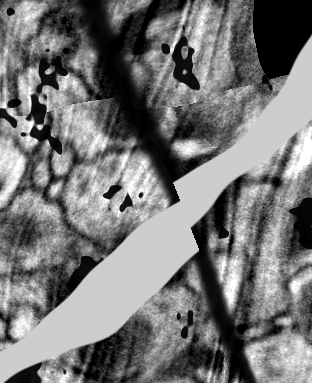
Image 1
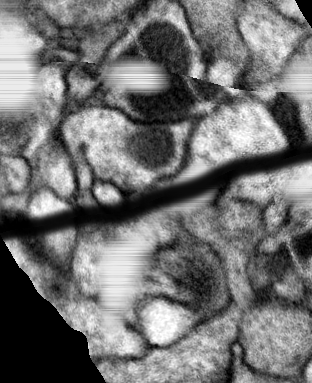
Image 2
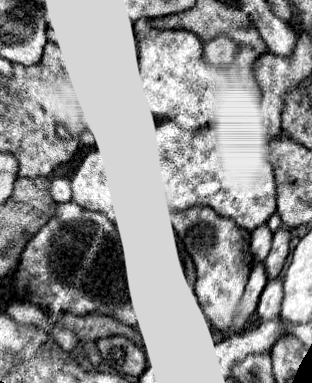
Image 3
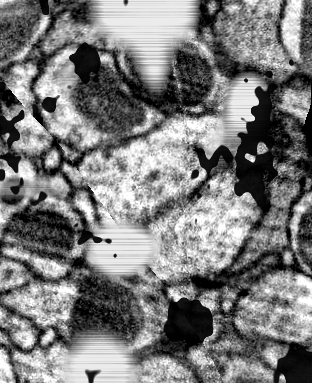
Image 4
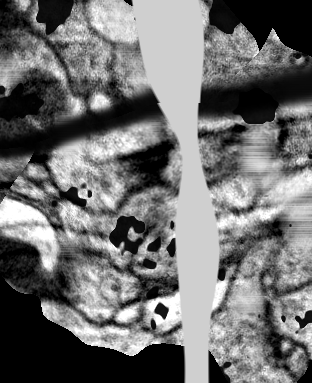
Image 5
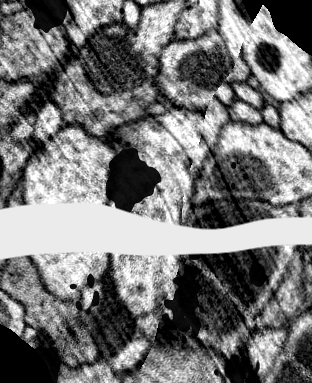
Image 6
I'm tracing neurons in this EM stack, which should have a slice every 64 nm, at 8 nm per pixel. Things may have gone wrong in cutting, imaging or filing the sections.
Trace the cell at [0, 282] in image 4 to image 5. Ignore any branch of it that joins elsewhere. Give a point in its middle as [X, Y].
[94, 285]

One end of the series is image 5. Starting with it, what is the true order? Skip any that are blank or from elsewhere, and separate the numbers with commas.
5, 3, 2, 1, 6, 4

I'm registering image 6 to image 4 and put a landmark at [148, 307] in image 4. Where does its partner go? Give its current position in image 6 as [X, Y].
[89, 99]

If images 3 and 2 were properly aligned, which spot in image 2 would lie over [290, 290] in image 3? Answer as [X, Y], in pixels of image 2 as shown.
[57, 202]

